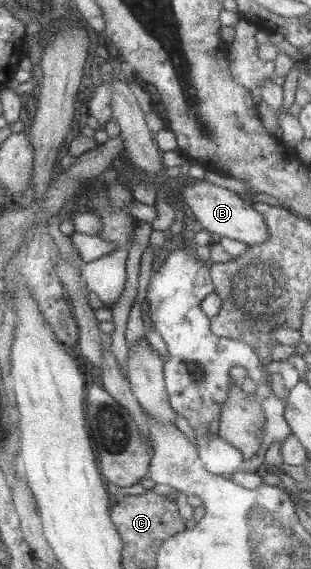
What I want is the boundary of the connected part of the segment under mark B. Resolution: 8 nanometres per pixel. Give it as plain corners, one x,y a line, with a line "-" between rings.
205,179
196,180
190,186
183,186
183,181
177,181
179,191
182,193
184,202
190,207
196,220
210,234
218,234
226,238
239,240
247,245
261,243
268,238
267,224
264,218
245,198
240,198
236,193
226,190
217,184
212,184

